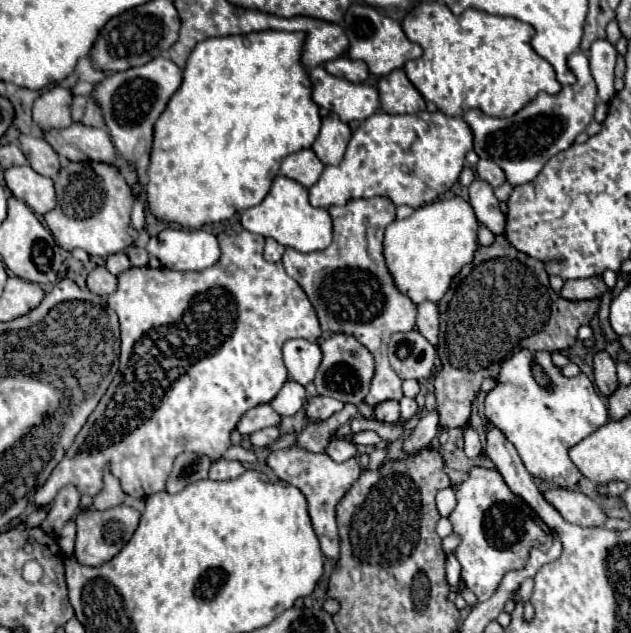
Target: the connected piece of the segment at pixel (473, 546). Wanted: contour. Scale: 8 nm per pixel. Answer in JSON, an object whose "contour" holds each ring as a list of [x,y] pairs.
{"contour":[[[474,466],[468,480],[456,490],[456,500],[458,504],[448,516],[454,526],[454,534],[460,536],[460,546],[456,548],[454,556],[464,568],[464,584],[476,594],[480,602],[484,602],[496,592],[496,586],[506,570],[524,566],[520,560],[528,558],[530,542],[546,540],[550,530],[520,498],[510,492],[498,470]]]}

